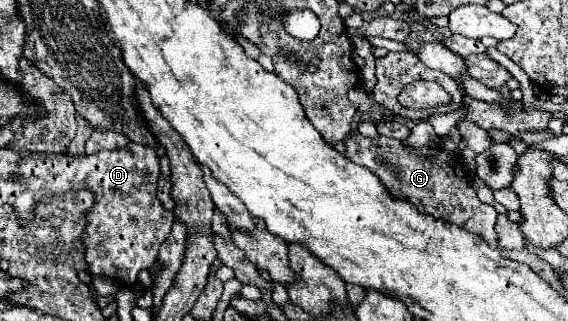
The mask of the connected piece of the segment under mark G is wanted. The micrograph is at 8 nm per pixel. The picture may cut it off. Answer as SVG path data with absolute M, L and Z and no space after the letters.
M359 133L349 135L345 145L347 145L345 155L353 163L371 169L381 179L381 183L389 189L391 195L411 201L425 215L457 223L459 227L483 237L487 243L497 241L497 233L495 233L497 211L491 205L483 205L477 199L477 193L469 185L457 155L449 155L439 147L415 149L415 147L401 145L401 141L397 139L389 139L389 137L369 139Z

